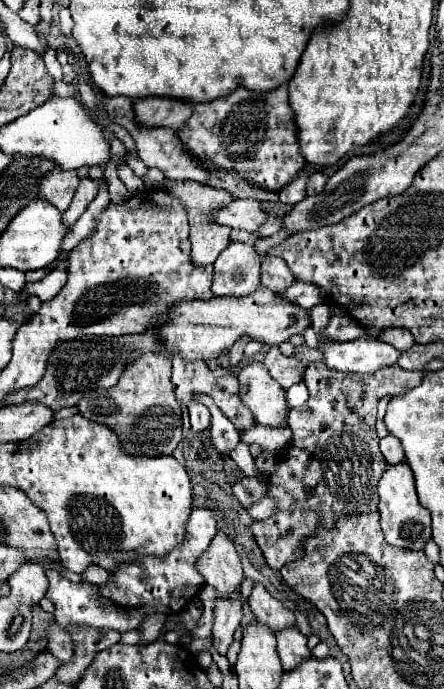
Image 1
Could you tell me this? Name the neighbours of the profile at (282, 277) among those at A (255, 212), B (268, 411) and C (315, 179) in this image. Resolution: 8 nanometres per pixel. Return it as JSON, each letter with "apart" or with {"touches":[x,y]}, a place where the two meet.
{"A":"apart","B":"apart","C":"apart"}

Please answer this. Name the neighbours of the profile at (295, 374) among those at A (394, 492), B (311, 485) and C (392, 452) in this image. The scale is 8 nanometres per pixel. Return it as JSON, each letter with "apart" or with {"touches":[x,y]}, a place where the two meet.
{"A":"apart","B":{"touches":[304,372]},"C":"apart"}

